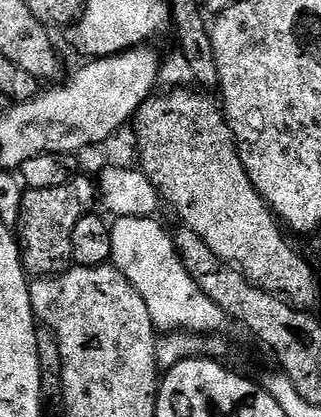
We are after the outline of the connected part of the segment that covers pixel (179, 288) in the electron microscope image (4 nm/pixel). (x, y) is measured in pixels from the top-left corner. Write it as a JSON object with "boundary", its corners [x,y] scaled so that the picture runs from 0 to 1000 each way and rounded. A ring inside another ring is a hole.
{"boundary":[[[480,520],[358,523],[343,540],[343,585],[349,635],[427,693],[486,794],[598,791],[607,801],[657,801],[701,775],[701,755],[639,700],[626,700],[611,674],[589,662],[586,645],[561,621],[536,559],[523,556]]]}

